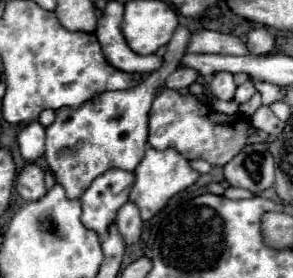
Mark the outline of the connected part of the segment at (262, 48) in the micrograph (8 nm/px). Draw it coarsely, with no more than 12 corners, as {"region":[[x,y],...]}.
{"region":[[250,30],[246,46],[254,56],[268,56],[274,38],[268,30]]}

